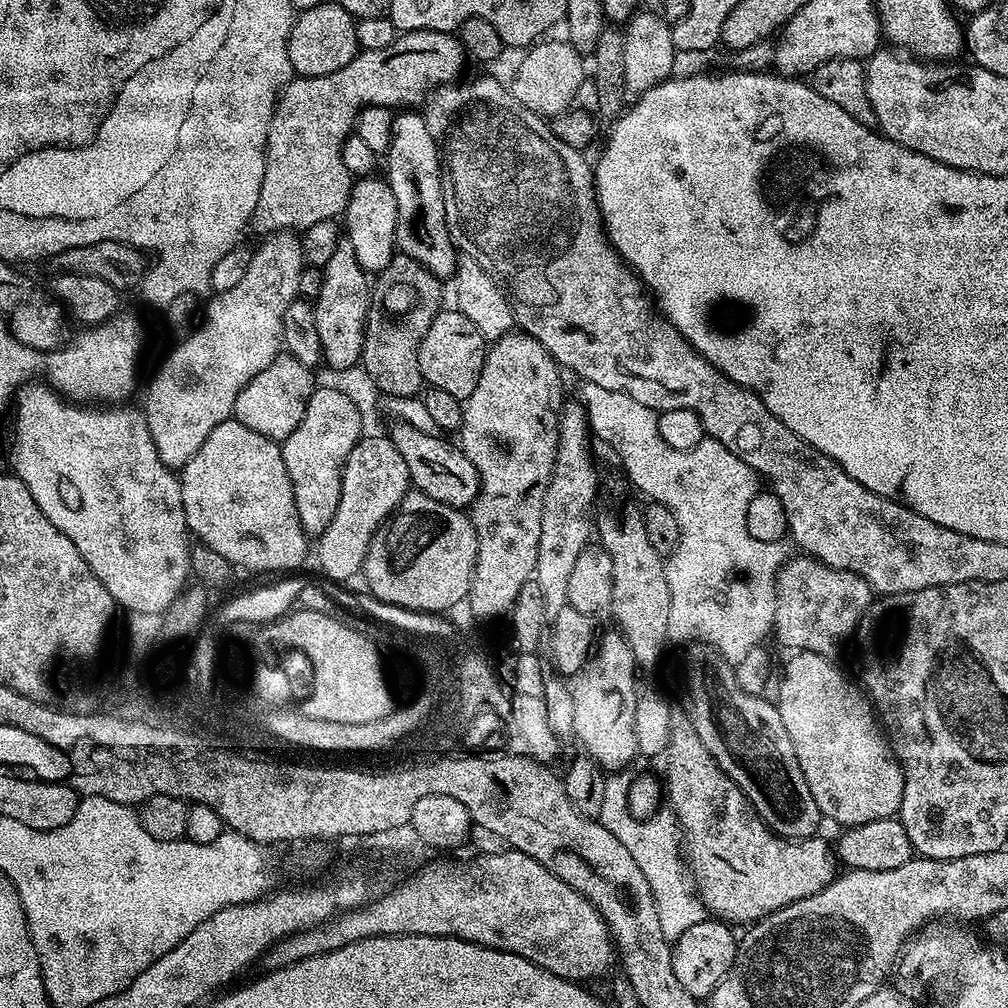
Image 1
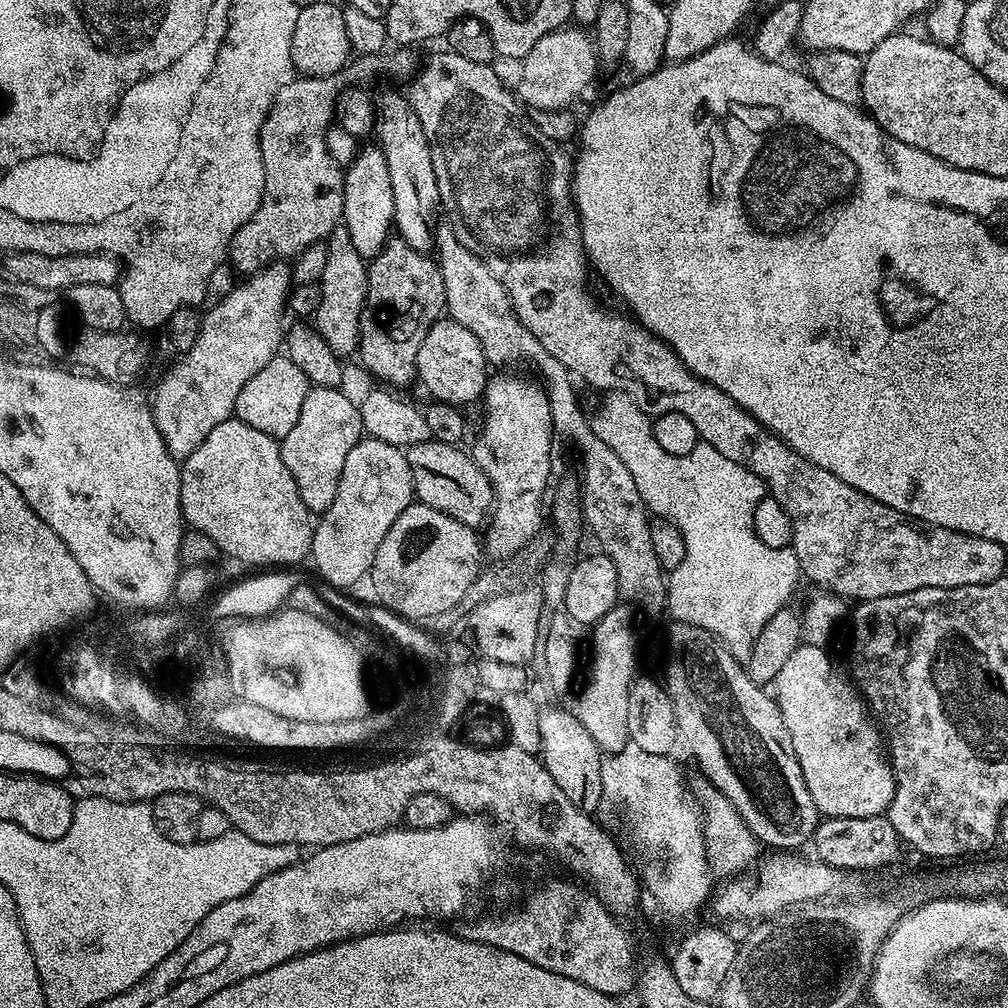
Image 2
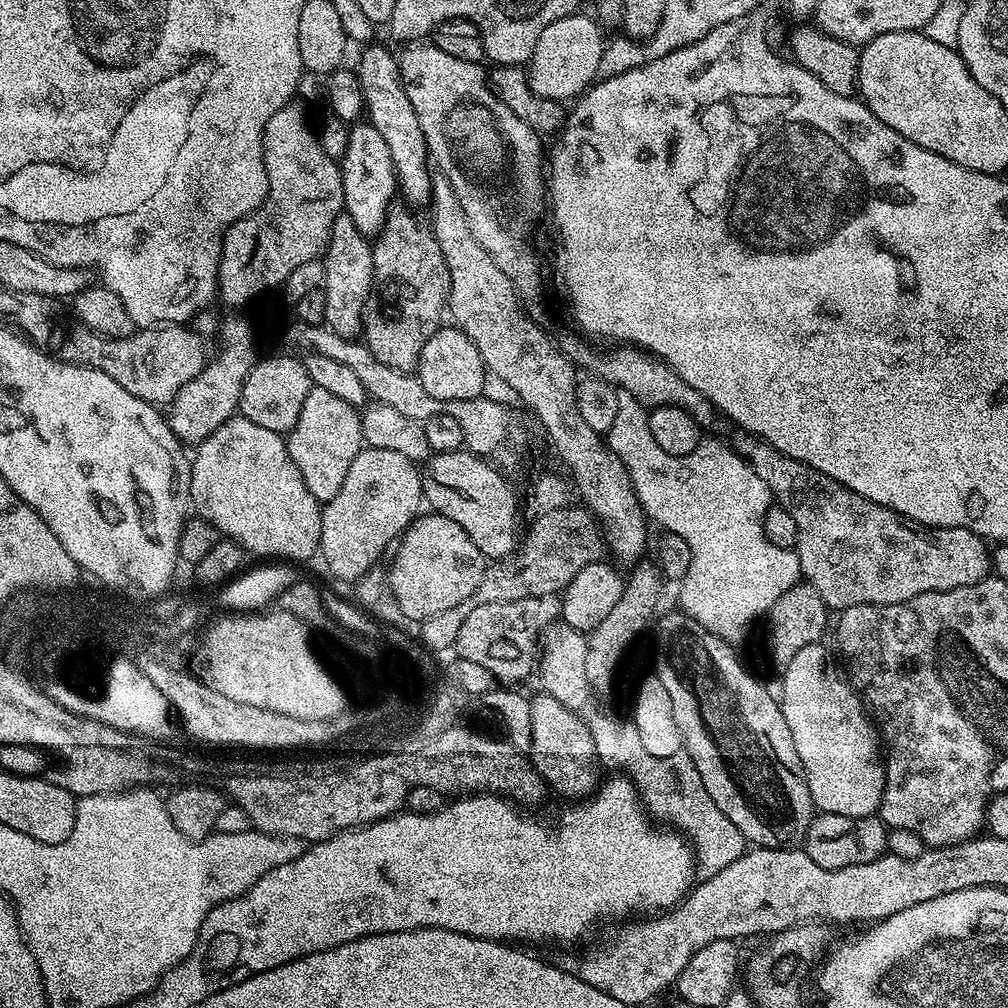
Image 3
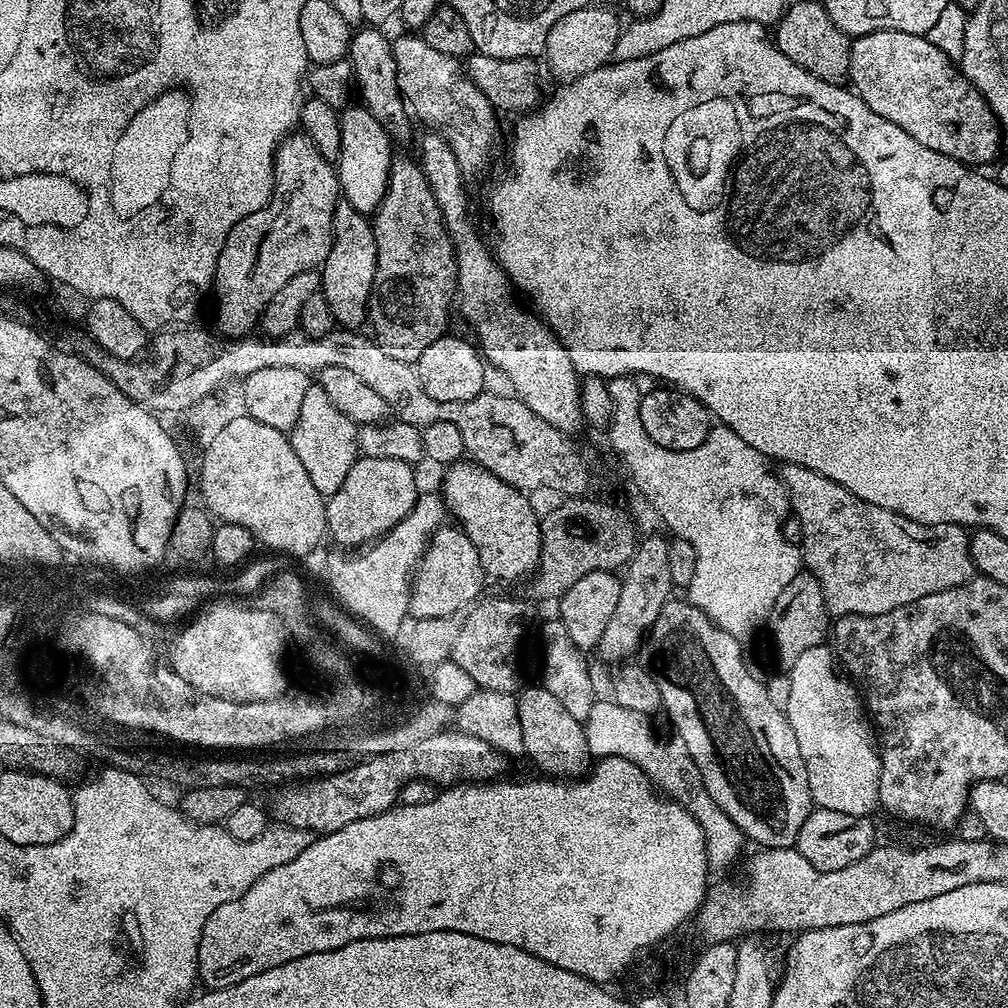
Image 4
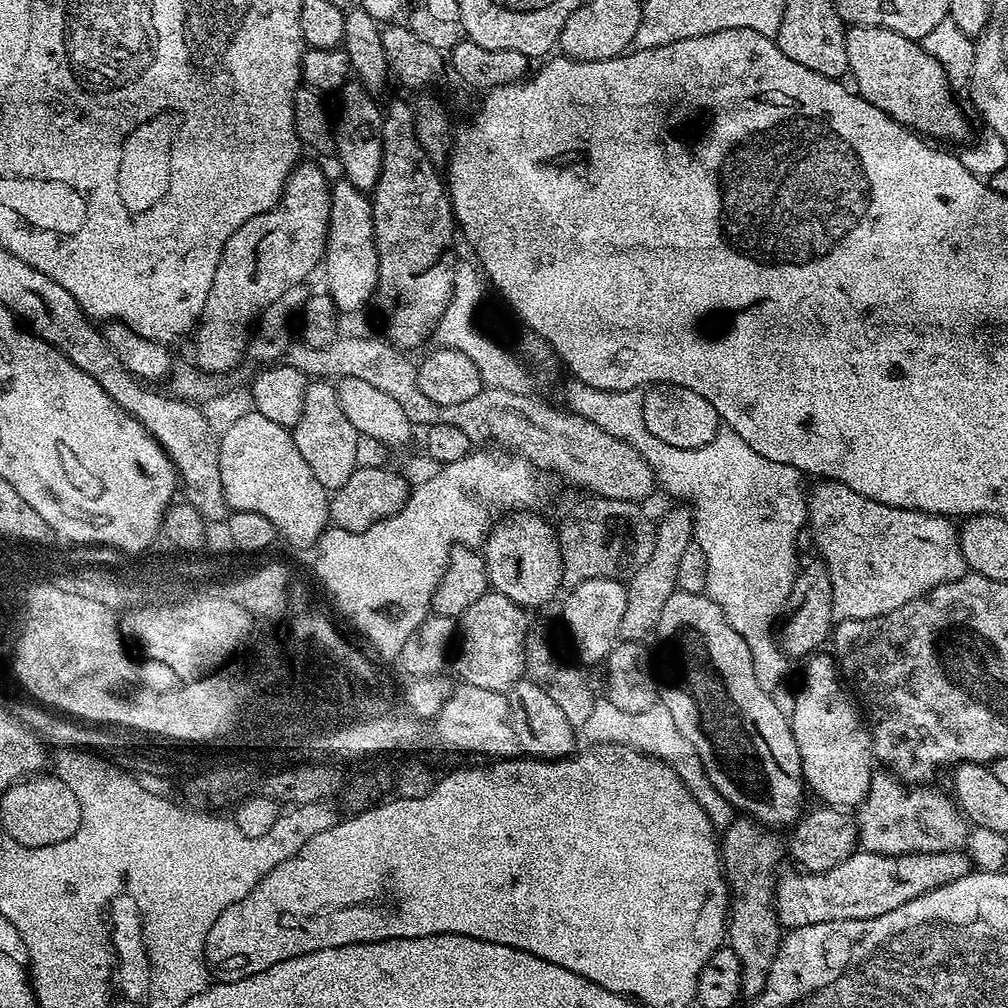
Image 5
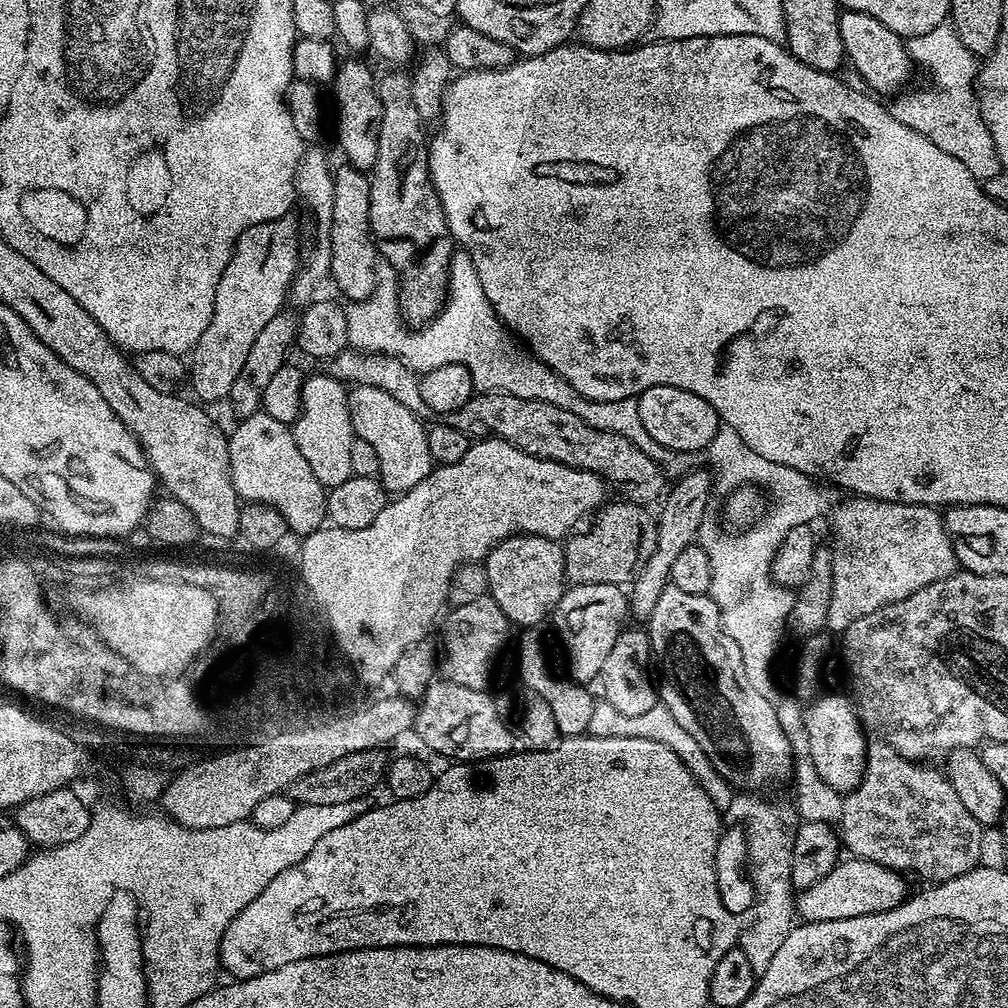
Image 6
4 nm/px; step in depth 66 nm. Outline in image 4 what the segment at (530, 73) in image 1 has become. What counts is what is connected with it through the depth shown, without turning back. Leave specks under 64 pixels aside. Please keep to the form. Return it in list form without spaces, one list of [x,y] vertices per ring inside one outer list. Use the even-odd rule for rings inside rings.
[[[589,6],[574,10],[574,14],[566,14],[566,18],[558,18],[558,22],[554,22],[546,38],[543,59],[548,59],[553,74],[561,76],[561,81],[576,80],[582,74],[590,74],[590,70],[598,70],[612,60],[621,31],[622,23],[608,8]]]

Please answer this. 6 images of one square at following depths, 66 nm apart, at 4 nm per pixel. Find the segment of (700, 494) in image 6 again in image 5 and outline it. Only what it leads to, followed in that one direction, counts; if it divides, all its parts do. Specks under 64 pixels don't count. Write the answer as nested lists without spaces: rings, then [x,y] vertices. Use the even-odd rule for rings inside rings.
[[[672,506],[668,513],[661,518],[660,524],[655,525],[656,537],[650,556],[642,566],[626,581],[626,608],[622,610],[619,635],[625,641],[639,641],[644,631],[651,629],[662,614],[662,606],[666,606],[666,598],[677,591],[678,558],[682,556],[688,544],[693,543],[692,514],[687,507]]]

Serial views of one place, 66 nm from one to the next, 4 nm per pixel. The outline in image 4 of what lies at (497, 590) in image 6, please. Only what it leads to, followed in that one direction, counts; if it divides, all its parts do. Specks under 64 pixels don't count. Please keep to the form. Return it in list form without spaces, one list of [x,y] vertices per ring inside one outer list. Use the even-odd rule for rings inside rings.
[[[468,458],[459,460],[457,464],[447,465],[443,472],[442,499],[445,509],[461,520],[457,521],[470,542],[474,542],[485,573],[496,580],[523,581],[531,577],[540,564],[542,534],[541,517],[538,512],[536,516],[531,502],[527,500],[529,497],[521,489],[500,480],[481,464]]]

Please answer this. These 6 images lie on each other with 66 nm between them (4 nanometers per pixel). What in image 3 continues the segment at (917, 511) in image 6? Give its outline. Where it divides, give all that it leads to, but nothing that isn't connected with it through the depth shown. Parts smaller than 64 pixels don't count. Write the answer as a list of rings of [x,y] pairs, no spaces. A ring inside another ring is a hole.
[[[740,434],[740,437],[734,440],[734,447],[748,461],[748,464],[758,474],[758,478],[762,478],[762,482],[766,482],[766,486],[772,488],[775,503],[787,510],[790,518],[794,518],[794,526],[798,526],[798,538],[796,539],[794,551],[800,563],[801,577],[807,584],[814,586],[814,590],[818,590],[818,594],[822,594],[822,602],[829,610],[843,610],[855,604],[897,604],[898,602],[906,602],[918,594],[954,590],[958,586],[970,586],[979,580],[989,579],[990,548],[984,537],[974,534],[965,528],[928,528],[924,524],[908,520],[905,516],[899,516],[893,508],[887,508],[878,502],[870,502],[870,498],[858,494],[838,482],[834,482],[834,478],[830,478],[826,474],[822,474],[818,470],[814,470],[786,454],[782,454],[774,446],[764,443],[763,440],[757,440],[754,436]]]

